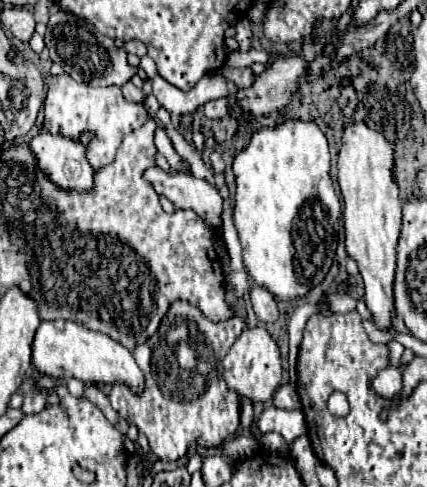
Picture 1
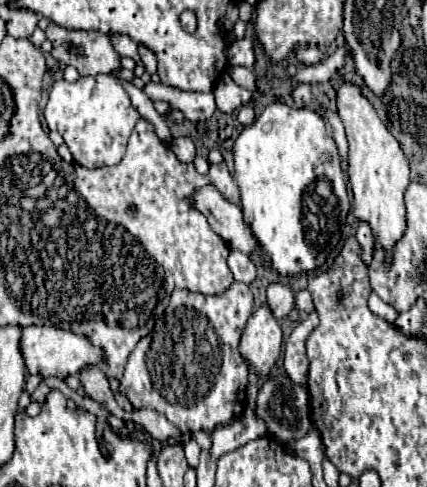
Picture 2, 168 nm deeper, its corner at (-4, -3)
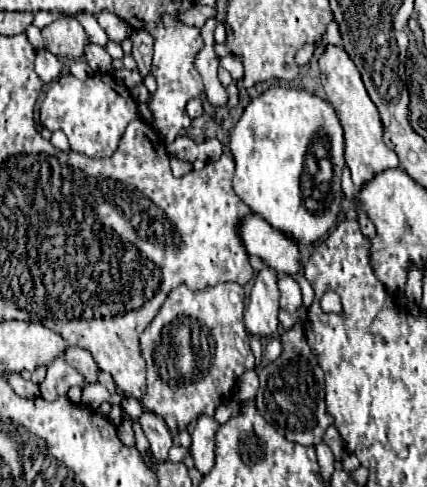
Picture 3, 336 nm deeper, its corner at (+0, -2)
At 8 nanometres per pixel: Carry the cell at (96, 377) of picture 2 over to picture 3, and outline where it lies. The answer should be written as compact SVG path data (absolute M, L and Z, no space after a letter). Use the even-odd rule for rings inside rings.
M67 346L65 348L65 360L75 368L79 370L89 384L95 384L97 382L97 364L93 360L93 356L81 348L81 346Z

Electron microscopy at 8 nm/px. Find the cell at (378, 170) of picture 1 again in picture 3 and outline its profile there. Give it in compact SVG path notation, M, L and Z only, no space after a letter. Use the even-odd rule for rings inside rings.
M325 44L325 52L319 58L319 70L321 70L321 84L325 88L325 94L327 94L329 102L333 102L333 106L341 118L341 126L345 130L345 162L351 170L353 184L357 188L361 188L375 174L379 174L387 168L397 168L399 166L397 154L393 154L393 150L389 150L383 142L383 126L381 126L377 106L369 98L369 94L363 86L361 74L357 70L357 66L353 64L353 60L349 58L349 54L345 52L345 48Z

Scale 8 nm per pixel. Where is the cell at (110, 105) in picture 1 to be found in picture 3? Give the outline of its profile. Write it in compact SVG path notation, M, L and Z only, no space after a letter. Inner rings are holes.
M63 74L41 102L41 124L49 130L65 132L71 150L89 158L107 158L119 146L127 124L139 116L137 100L113 82L109 74L95 74L87 80L77 80L73 74Z

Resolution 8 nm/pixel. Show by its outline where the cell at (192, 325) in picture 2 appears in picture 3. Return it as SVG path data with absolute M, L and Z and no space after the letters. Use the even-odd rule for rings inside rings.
M223 282L203 292L193 292L187 286L179 286L167 296L163 308L143 332L141 348L147 360L147 394L141 404L145 410L161 416L173 434L193 424L199 414L213 416L215 408L231 396L237 378L255 366L243 324L243 310L245 292L235 282Z

